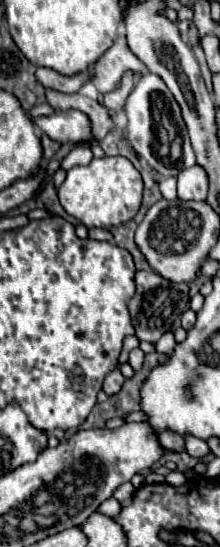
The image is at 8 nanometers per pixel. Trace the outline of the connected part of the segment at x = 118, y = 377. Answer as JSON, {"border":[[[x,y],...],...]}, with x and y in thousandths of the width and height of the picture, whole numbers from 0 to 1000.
{"border":[[[523,675],[514,682],[495,682],[495,686],[477,689],[477,700],[468,700],[468,715],[477,715],[495,726],[505,726],[505,722],[532,722],[532,718],[550,715],[559,700],[568,700],[568,689],[550,686],[550,678],[541,678],[541,675]]]}

